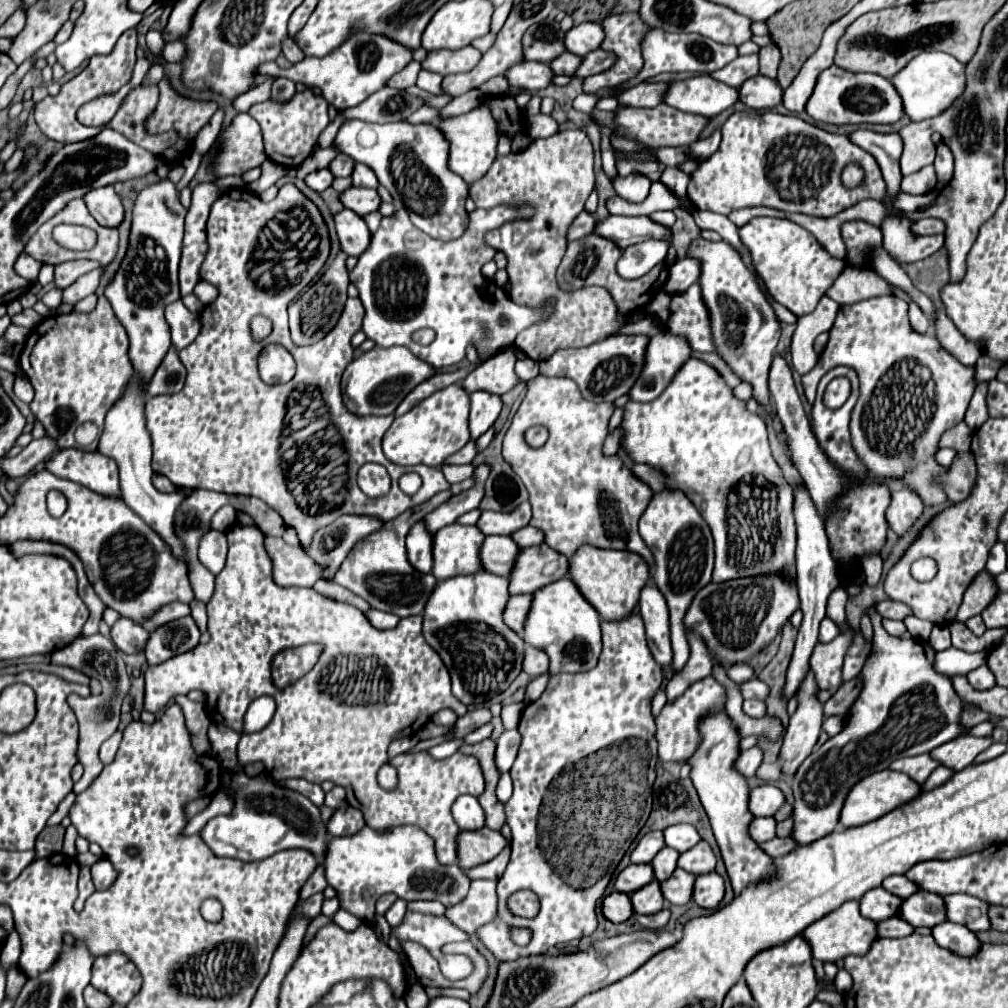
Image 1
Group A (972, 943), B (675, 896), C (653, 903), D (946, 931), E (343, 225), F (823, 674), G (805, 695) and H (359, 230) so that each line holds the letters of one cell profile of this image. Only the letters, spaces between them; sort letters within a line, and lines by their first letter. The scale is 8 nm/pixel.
A D
B
C
E H
F
G

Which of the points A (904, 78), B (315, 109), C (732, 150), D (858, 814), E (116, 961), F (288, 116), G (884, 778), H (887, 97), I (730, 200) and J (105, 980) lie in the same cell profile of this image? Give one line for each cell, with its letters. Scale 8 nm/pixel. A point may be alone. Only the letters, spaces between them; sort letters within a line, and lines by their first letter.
A
B F
C I
D G
E J
H

